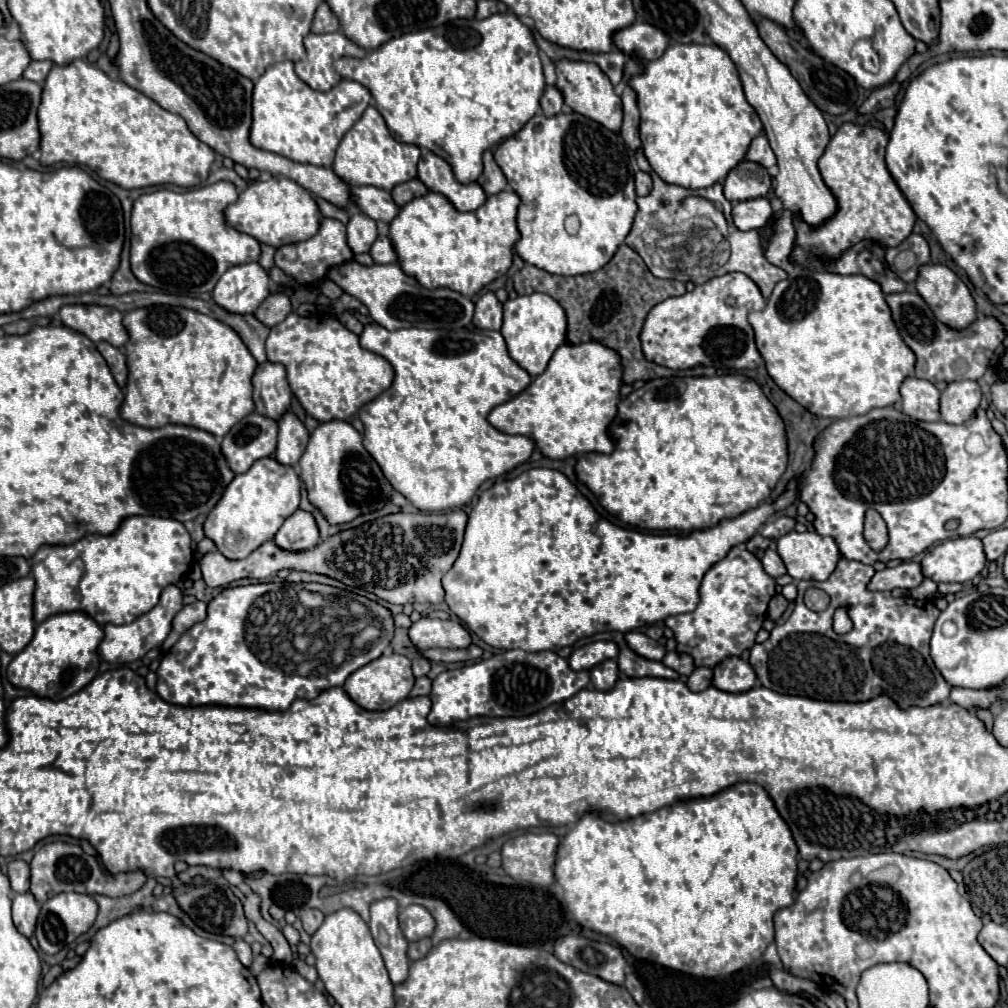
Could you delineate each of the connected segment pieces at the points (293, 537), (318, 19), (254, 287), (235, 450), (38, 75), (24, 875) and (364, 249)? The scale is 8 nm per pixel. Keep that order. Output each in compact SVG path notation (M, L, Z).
M298 509L284 521L274 541L278 547L288 551L312 549L320 541L320 531L318 531L314 515L310 511Z
M322 3L316 11L316 17L312 21L312 31L314 33L332 33L332 31L340 31L340 21L338 17L332 13L332 9L328 7L328 3Z
M260 263L230 267L214 287L214 301L230 313L254 313L270 295L270 277Z
M250 413L240 423L236 423L228 431L228 435L222 439L222 453L226 453L230 469L234 473L246 473L246 469L250 469L250 465L254 461L272 455L276 451L276 433L278 433L276 421L270 417L264 417L260 413Z
M32 61L26 71L24 71L24 77L30 79L30 81L36 81L36 83L44 83L46 77L48 77L48 71L52 67L52 61Z
M14 859L8 863L8 879L14 893L26 893L30 883L30 867L22 859Z
M356 213L350 217L348 223L348 247L352 249L354 255L368 253L372 243L376 241L376 223L374 219L366 217L364 213Z

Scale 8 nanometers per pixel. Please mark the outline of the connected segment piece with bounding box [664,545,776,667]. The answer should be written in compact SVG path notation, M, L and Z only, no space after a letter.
M736 545L704 575L698 607L692 613L668 617L664 623L674 631L678 653L690 653L696 667L714 667L722 659L740 655L742 651L754 647L756 633L762 629L768 601L774 593L776 583L764 571L762 561L744 545Z

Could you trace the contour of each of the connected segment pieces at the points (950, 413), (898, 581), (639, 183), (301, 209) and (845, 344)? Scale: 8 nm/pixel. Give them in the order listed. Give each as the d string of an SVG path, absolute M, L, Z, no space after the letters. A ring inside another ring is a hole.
M956 381L948 383L940 397L940 413L946 423L960 425L970 419L978 409L982 399L980 385L976 381Z
M904 561L896 567L886 567L884 571L878 571L870 581L870 589L874 591L892 591L896 587L914 589L922 581L924 581L922 565L916 561Z
M638 171L636 173L636 193L638 195L646 195L646 193L650 193L650 189L652 189L650 175L644 173L644 171Z
M270 177L266 181L250 183L250 187L240 193L238 201L226 209L226 221L230 221L234 229L256 237L260 243L282 247L314 237L322 217L310 191L286 177Z
M802 271L796 277L788 277L784 281L780 281L774 287L772 297L768 299L768 305L764 311L752 311L748 317L754 335L756 335L756 345L760 355L766 361L766 369L770 373L770 377L776 381L776 385L786 391L790 397L794 397L802 407L810 409L810 413L814 413L816 417L830 417L830 419L844 419L844 417L854 417L854 415L862 415L868 413L874 407L888 407L894 405L896 401L900 401L900 385L906 377L914 375L914 367L916 367L916 357L914 351L904 343L904 339L900 337L894 321L892 321L892 313L890 307L886 305L886 295L882 293L882 287L864 277L864 275L834 275L834 273L826 273L826 271Z

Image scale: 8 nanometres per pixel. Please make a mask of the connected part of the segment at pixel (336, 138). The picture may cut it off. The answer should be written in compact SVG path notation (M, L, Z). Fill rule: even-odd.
M280 61L266 69L254 85L250 141L258 149L278 153L296 163L332 167L334 151L346 129L362 117L370 103L370 91L356 81L342 79L330 91L314 91L296 75L292 61Z

